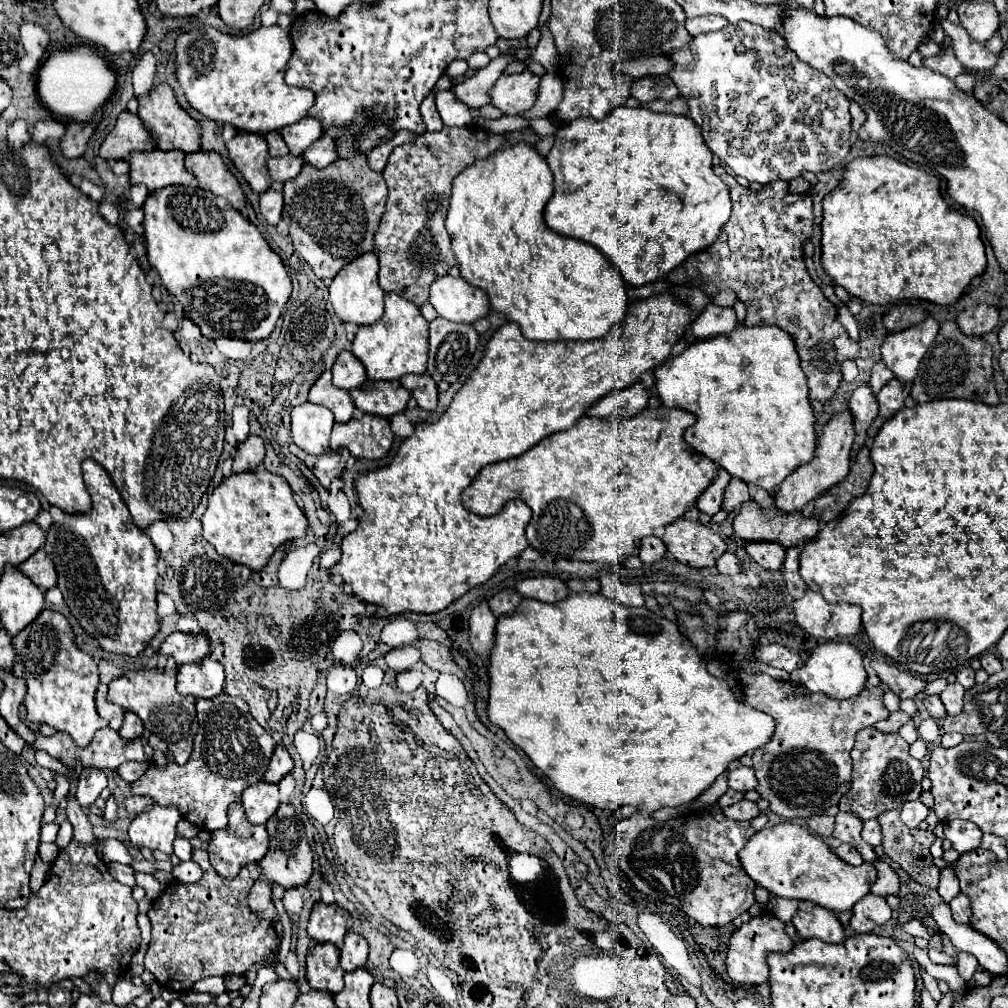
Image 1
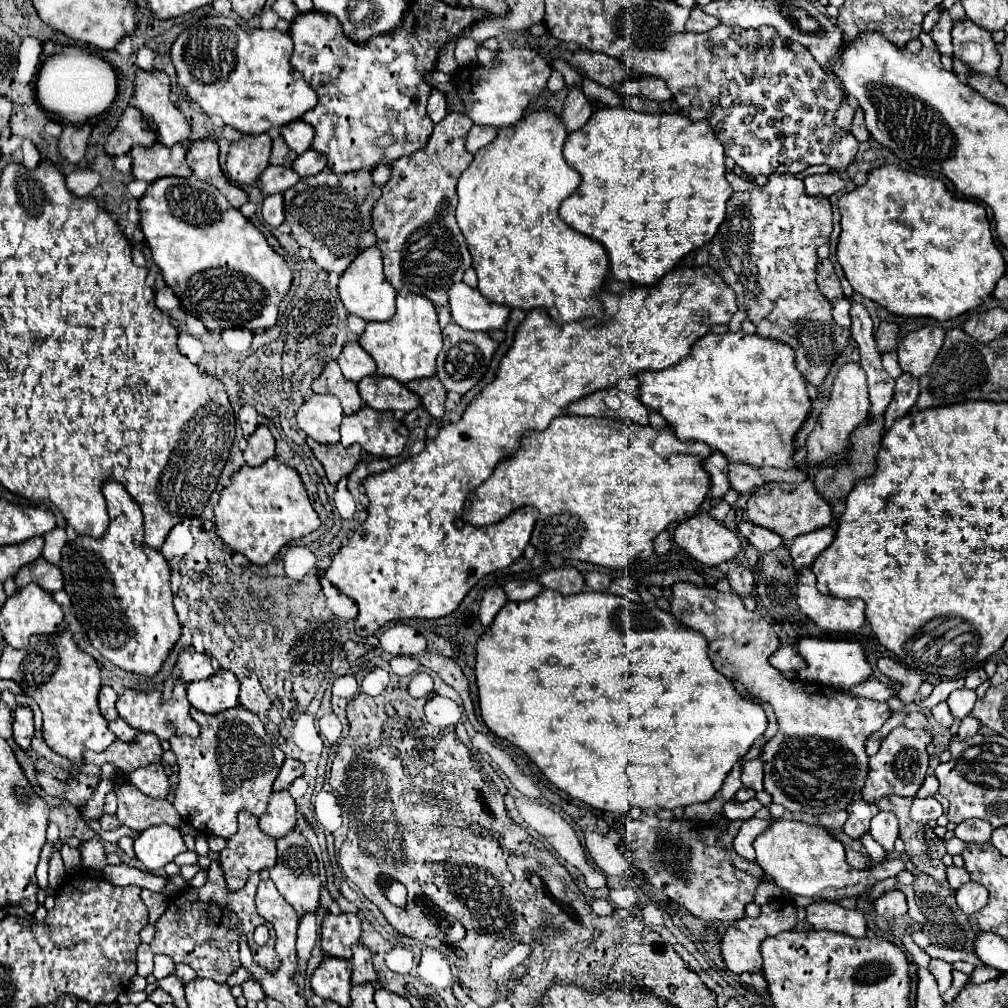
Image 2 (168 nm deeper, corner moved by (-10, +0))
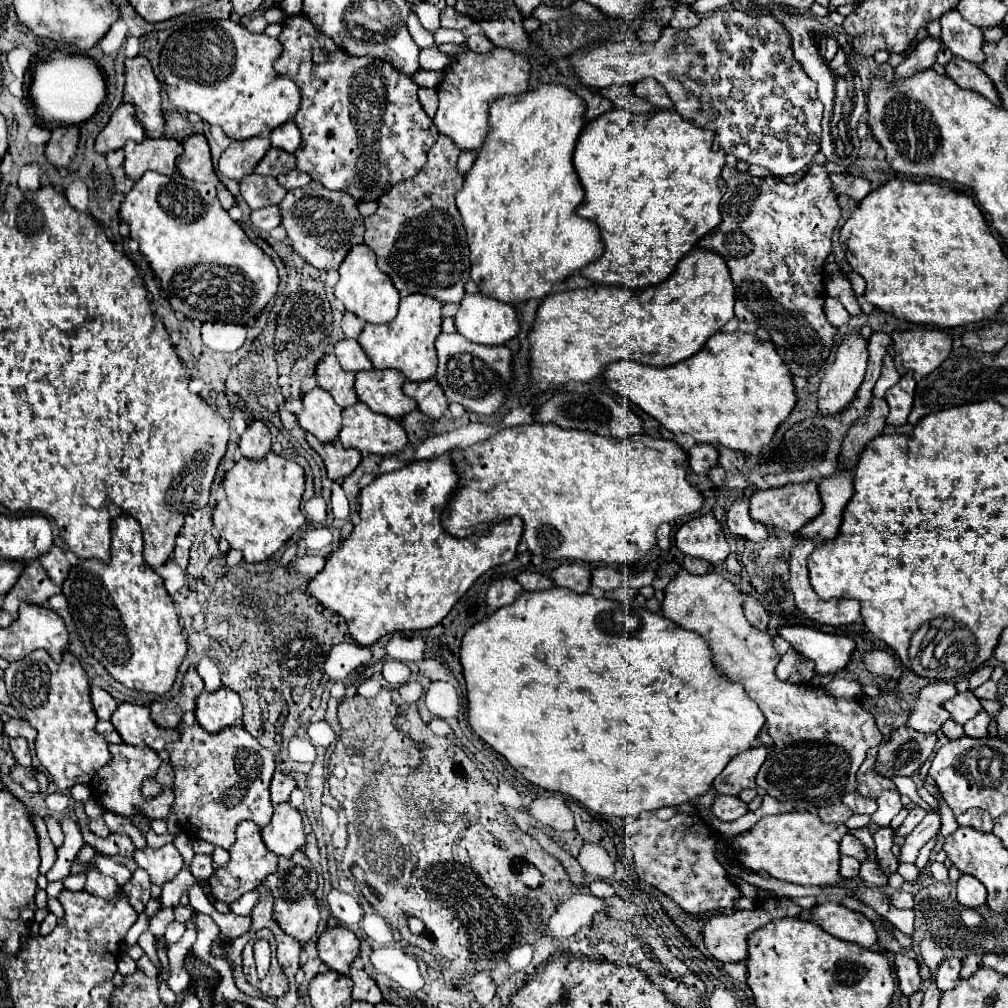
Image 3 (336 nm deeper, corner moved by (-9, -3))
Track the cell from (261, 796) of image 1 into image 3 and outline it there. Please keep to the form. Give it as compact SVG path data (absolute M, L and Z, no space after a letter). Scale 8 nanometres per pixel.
M289 802L277 804L271 822L261 828L265 846L277 856L291 856L305 844L301 814Z

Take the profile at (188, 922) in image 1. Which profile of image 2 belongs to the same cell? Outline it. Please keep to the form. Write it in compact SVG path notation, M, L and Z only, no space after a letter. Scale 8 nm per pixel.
M212 861L204 887L200 889L190 887L170 895L168 899L170 907L156 923L156 935L150 943L152 953L164 953L174 963L188 963L198 977L208 977L218 983L226 983L226 979L240 967L238 959L240 935L246 935L250 939L252 929L256 929L260 923L266 923L254 909L258 881L260 875L254 873L244 889L232 893L224 883L220 863Z

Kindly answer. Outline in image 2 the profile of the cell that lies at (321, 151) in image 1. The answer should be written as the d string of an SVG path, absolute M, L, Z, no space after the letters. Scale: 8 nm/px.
M308 149L306 153L302 153L294 165L292 165L294 173L298 173L300 177L308 177L308 175L316 175L322 169L326 169L326 157L316 153L314 149Z

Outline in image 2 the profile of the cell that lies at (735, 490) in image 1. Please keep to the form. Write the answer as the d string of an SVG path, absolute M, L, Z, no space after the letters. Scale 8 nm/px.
M734 461L728 463L728 479L732 489L736 489L738 493L752 493L764 483L756 467L746 463L734 463Z

